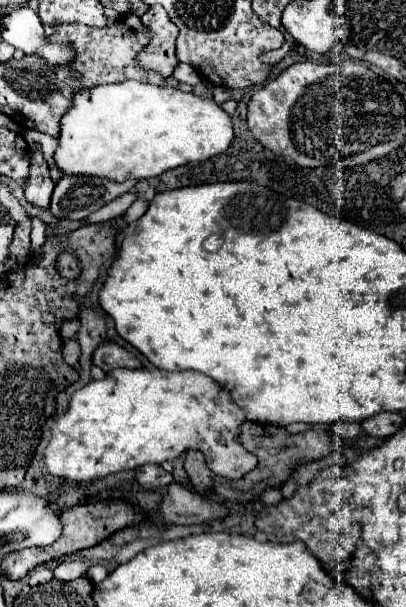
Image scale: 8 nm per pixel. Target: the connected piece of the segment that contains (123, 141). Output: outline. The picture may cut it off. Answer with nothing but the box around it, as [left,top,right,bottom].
[53,80,233,182]

